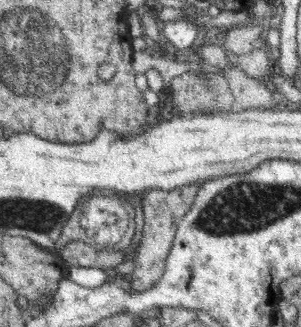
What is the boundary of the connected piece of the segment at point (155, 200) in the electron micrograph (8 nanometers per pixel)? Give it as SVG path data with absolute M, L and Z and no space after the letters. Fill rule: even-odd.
M195 182L193 185L169 191L153 188L143 192L141 195L141 199L143 199L144 225L141 239L142 244L134 261L135 267L131 281L132 288L129 289L131 295L148 291L152 285L158 283L159 279L162 279L161 275L165 271L167 257L169 257L171 247L173 247L177 223L191 207L199 187L201 187L201 182Z

